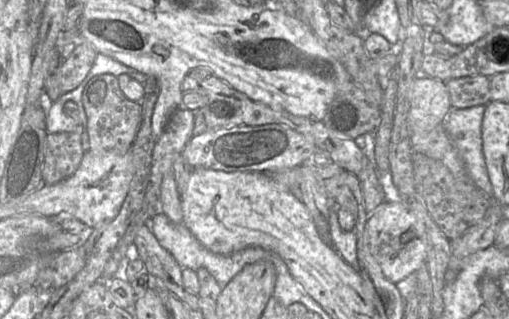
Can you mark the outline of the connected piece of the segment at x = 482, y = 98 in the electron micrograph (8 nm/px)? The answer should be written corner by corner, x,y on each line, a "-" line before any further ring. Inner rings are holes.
484,75
464,76
446,81
452,108
486,105
490,98
490,78

